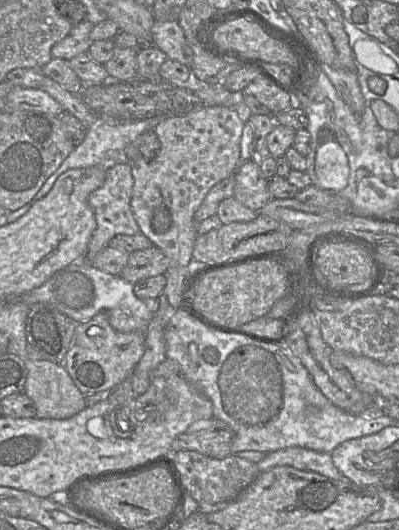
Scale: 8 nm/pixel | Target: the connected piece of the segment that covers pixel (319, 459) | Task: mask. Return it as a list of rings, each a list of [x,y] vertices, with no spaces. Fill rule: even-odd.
[[[288,447],[266,453],[257,465],[261,473],[275,466],[286,465],[299,470],[314,471],[336,480],[340,480],[343,475],[335,466],[330,452],[318,452],[302,447]]]

